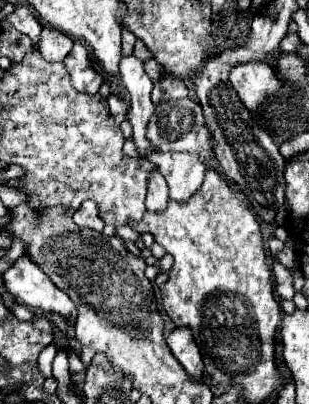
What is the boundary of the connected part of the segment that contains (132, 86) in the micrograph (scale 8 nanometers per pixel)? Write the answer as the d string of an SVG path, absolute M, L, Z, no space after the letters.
M135 56L123 58L119 70L121 70L123 86L127 88L129 100L131 100L129 122L133 126L133 140L135 140L139 154L143 158L147 158L147 154L155 152L155 146L151 146L151 142L147 142L147 136L145 136L147 134L147 122L149 122L151 112L155 108L155 104L151 100L153 80L145 74L143 62L137 60Z

